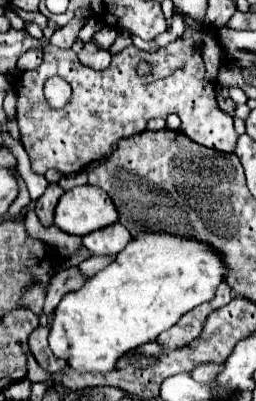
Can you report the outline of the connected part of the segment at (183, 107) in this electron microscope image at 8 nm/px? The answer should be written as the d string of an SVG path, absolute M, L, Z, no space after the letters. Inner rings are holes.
M186 26L184 34L180 38L176 38L174 42L170 42L164 48L158 48L154 52L144 52L138 48L124 48L112 56L110 66L102 72L82 66L78 56L72 50L60 50L60 48L52 46L50 50L44 52L44 62L40 64L40 68L22 72L16 78L18 128L22 134L38 134L38 138L22 136L22 144L30 158L33 172L45 174L48 168L56 168L62 174L80 172L90 162L110 154L112 146L120 138L144 132L146 122L150 118L168 118L168 114L178 114L182 118L182 132L190 140L194 140L206 148L214 148L220 152L232 152L238 134L234 132L232 116L228 116L224 110L220 110L218 98L216 98L216 78L218 78L220 66L226 64L226 60L228 60L228 56L224 52L224 48L220 46L218 36L208 26L202 26L202 30L194 30L194 28ZM141 61L152 64L152 72L148 76L136 76L136 66ZM50 76L62 76L72 86L72 100L62 110L50 108L48 102L44 100L42 86Z

